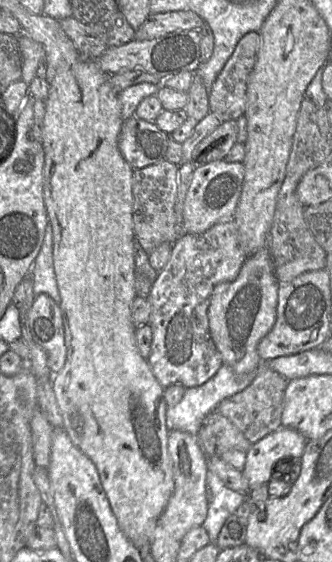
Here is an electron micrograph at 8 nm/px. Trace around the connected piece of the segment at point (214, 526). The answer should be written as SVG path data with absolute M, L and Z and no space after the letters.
M210 469L206 475L206 490L207 488L212 498L208 502L208 512L201 526L208 533L211 543L215 543L225 520L248 498L246 493L227 488L218 475Z

